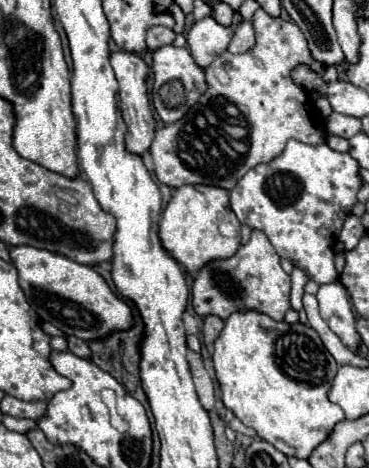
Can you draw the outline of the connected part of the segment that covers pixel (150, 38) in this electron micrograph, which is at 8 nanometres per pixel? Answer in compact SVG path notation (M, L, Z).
M151 26L151 28L147 30L147 48L157 50L157 48L161 48L161 46L171 44L173 38L175 38L175 32L173 32L173 30L169 30L169 28L165 28L165 26Z

